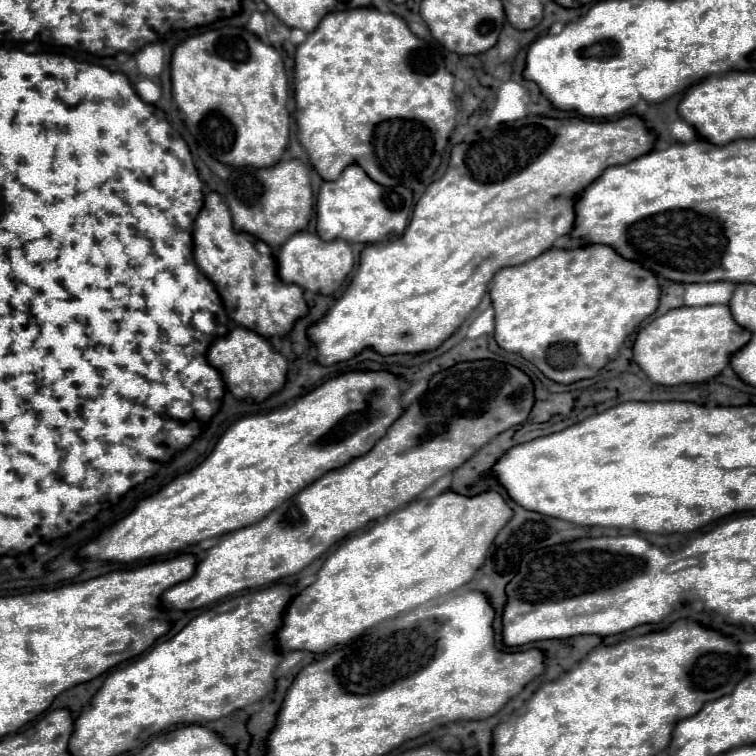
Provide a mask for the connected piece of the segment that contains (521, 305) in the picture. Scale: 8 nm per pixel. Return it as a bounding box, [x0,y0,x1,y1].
[491,245,661,383]

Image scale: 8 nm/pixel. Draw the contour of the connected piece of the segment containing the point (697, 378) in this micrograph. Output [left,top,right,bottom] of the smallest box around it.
[633,305,751,385]

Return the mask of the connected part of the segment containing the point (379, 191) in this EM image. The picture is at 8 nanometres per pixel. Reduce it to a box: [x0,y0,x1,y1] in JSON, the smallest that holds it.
[317,165,413,243]

